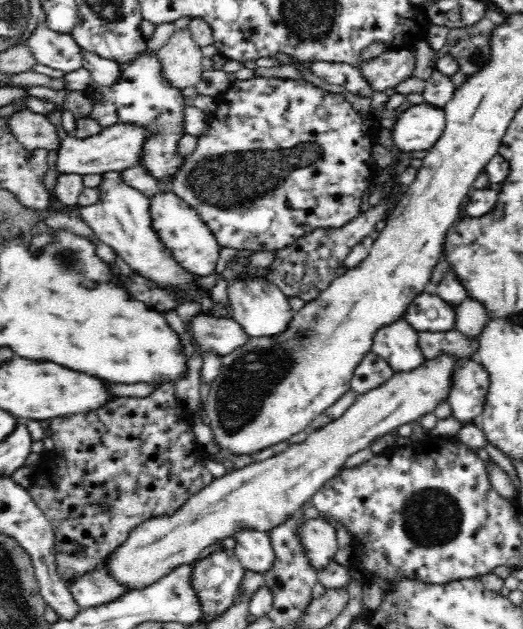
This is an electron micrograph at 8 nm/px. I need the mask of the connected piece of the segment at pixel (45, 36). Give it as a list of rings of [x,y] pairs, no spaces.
[[[39,18],[30,34],[23,44],[29,47],[29,53],[36,60],[36,64],[64,73],[82,67],[81,48],[71,34],[54,32],[47,27],[46,19],[43,18]]]

